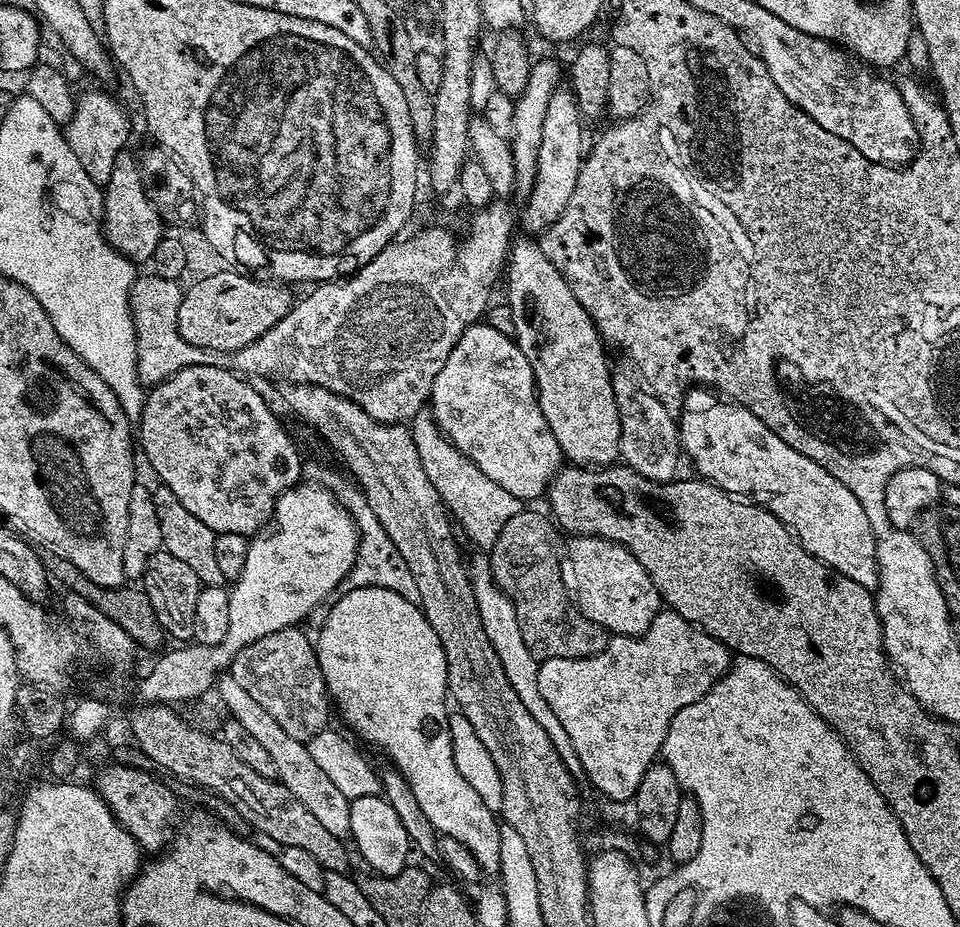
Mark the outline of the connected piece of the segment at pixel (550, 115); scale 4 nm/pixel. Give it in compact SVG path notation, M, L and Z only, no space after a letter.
M558 90L550 98L550 106L546 108L546 122L542 126L542 146L538 150L538 170L536 181L531 192L527 193L524 213L519 213L518 220L524 223L525 233L539 234L559 218L562 210L566 210L566 202L570 202L570 194L574 194L574 186L578 186L578 174L584 167L586 144L584 148L584 128L582 117L576 105L576 96L570 90Z

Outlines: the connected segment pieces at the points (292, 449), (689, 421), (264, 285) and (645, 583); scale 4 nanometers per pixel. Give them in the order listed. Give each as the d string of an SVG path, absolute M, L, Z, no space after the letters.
M186 366L178 370L169 380L163 380L162 383L155 385L145 395L144 408L140 411L138 421L138 448L144 451L144 456L148 459L150 467L156 471L156 476L163 487L174 490L178 502L194 514L194 518L199 518L201 522L206 522L210 530L217 534L225 532L226 534L242 534L246 537L253 537L261 530L267 529L273 523L276 514L276 500L288 488L301 483L302 480L302 455L296 449L296 444L292 441L290 433L284 429L284 424L278 417L272 413L270 405L264 401L264 396L255 388L255 383L249 382L243 375L237 374L231 368L219 368L218 366Z
M689 391L682 408L678 416L680 446L683 455L692 459L693 466L700 471L697 473L703 479L710 484L717 484L733 498L747 498L767 512L773 512L792 531L800 545L826 567L833 568L838 574L846 574L846 578L854 578L858 586L866 586L870 590L878 586L878 537L866 519L862 502L858 502L858 498L854 498L851 490L842 486L834 474L830 474L818 461L794 450L794 446L782 442L782 438L778 438L778 434L774 434L766 422L758 419L755 412L746 410L741 404L725 402L715 391Z
M235 271L204 276L189 292L187 289L181 295L176 321L186 342L194 342L194 346L202 346L206 350L237 352L242 350L242 346L250 346L250 342L262 338L266 330L286 318L294 303L291 287Z
M576 534L569 540L572 541L568 544L566 564L567 567L568 564L572 567L572 572L576 575L574 599L580 612L586 614L586 618L590 618L590 622L598 622L598 626L602 626L612 636L640 636L646 630L650 630L650 622L654 622L654 618L662 610L662 601L660 591L654 586L654 582L642 566L642 562L638 562L638 558L634 558L634 554L630 554L630 550L623 544L601 536Z

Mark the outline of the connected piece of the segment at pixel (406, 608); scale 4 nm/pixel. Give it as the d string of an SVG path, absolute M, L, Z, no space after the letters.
M362 588L337 595L333 609L326 622L314 636L318 666L328 687L328 695L340 707L344 720L365 740L376 748L384 748L389 761L410 782L418 806L422 806L426 818L440 836L458 838L474 854L480 863L481 873L499 873L501 821L482 802L482 794L462 778L454 762L454 746L448 725L450 697L448 694L448 671L446 654L434 626L430 626L419 604L408 602L400 592L382 588Z

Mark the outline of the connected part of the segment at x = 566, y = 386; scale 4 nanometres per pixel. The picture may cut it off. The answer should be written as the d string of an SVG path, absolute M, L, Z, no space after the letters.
M532 238L517 239L511 245L506 261L506 280L508 276L507 307L512 309L515 341L526 354L534 370L536 395L540 397L542 414L558 438L563 459L576 466L612 466L620 460L620 435L622 426L618 418L616 391L612 385L613 369L608 369L604 357L605 341L590 314L578 302L574 290L570 290L568 280L557 270L554 262L542 254L539 243Z

